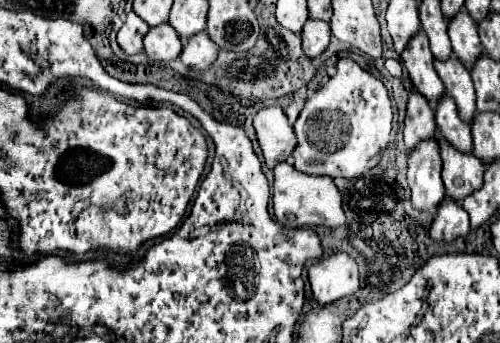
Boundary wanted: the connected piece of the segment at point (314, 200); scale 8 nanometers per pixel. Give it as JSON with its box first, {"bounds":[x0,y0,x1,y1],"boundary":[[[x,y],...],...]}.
{"bounds":[272,162,346,228],"boundary":[[[280,162],[274,168],[272,204],[274,204],[274,216],[278,218],[278,222],[288,228],[314,228],[314,226],[338,228],[346,224],[342,194],[336,188],[334,180],[328,176],[310,176],[310,174],[298,172],[288,162]]]}

